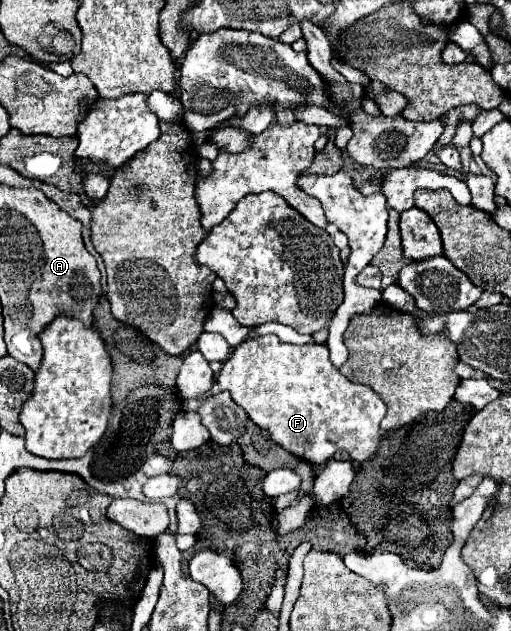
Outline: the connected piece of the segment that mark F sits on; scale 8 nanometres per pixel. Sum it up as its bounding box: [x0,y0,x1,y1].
[216,335,386,465]

